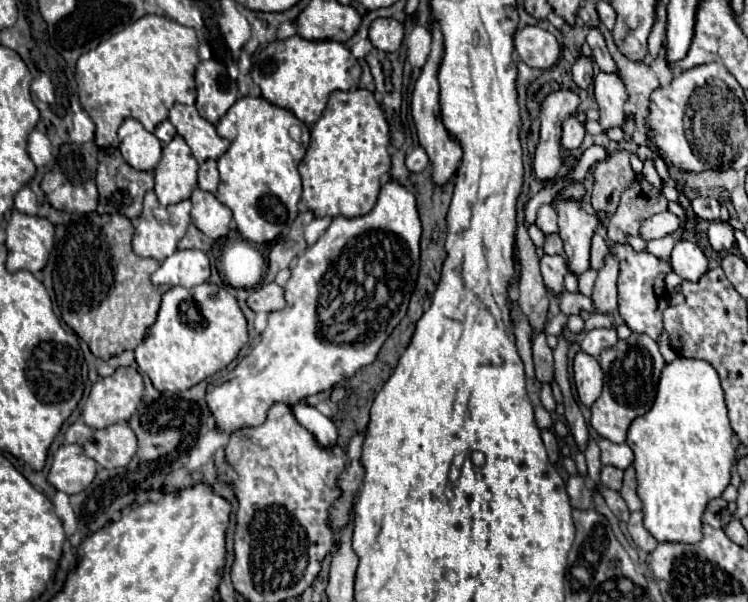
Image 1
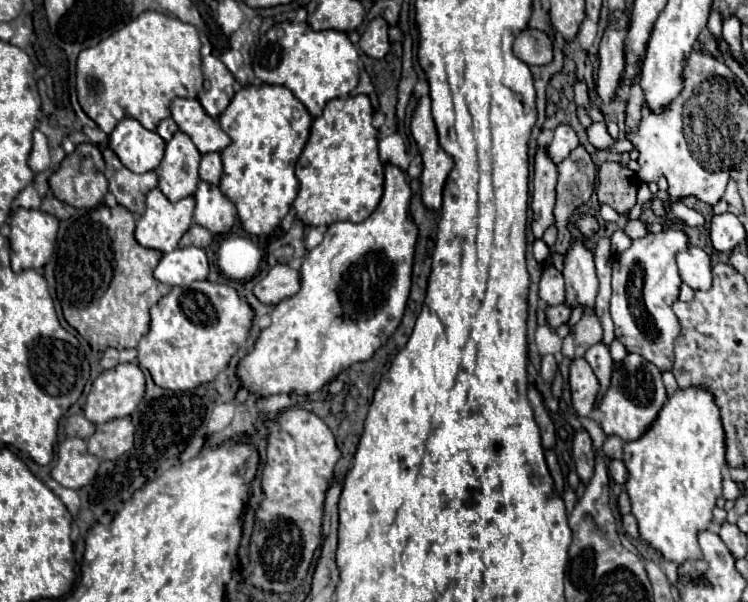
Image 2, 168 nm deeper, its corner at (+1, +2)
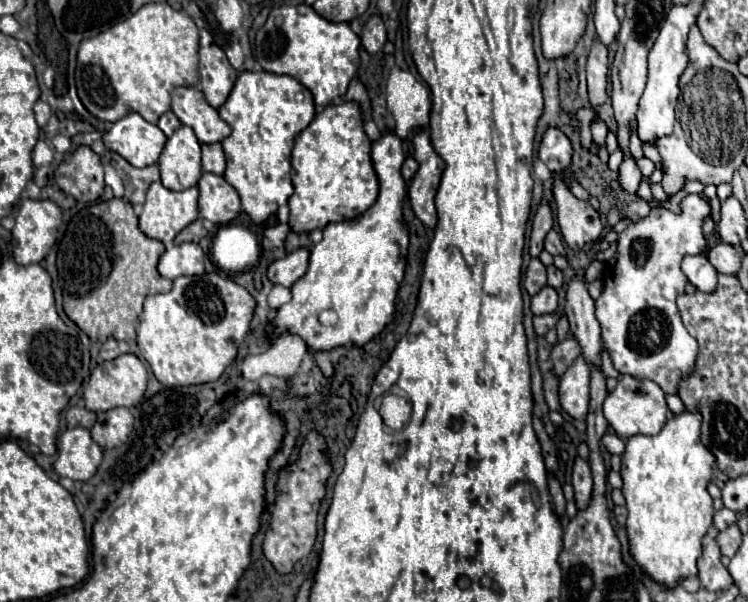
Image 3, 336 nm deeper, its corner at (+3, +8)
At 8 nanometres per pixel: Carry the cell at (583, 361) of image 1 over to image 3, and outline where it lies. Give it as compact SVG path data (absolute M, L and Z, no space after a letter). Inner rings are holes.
M578 356L574 364L560 378L560 404L572 418L578 420L586 418L588 382L590 382L590 368L588 364L584 364L584 358Z

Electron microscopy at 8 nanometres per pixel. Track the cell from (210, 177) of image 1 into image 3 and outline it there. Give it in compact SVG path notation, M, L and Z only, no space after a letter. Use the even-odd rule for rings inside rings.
M202 144L202 170L212 174L224 174L226 160L222 144Z

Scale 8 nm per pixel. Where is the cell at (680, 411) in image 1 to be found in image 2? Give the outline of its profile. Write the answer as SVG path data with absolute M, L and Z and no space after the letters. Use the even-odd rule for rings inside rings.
M704 388L676 390L676 394L666 400L658 420L650 426L650 430L640 440L624 444L624 464L628 470L624 486L632 502L632 514L638 520L640 538L678 566L686 560L702 558L698 532L710 528L712 510L716 500L722 496L722 468L726 466L724 452L726 448L722 422L718 422L718 406L714 406L714 396Z

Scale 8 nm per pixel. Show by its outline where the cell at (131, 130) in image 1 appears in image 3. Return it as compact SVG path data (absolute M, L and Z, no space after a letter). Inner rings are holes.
M132 112L114 122L112 128L104 132L102 140L108 150L120 154L132 166L142 168L158 162L166 136L158 126Z

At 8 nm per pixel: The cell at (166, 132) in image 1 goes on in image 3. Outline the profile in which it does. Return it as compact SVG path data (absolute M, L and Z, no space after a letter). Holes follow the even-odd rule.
M166 112L166 114L162 114L160 120L158 120L158 128L160 128L166 136L172 136L172 132L174 132L176 128L180 128L180 120L176 118L174 112Z

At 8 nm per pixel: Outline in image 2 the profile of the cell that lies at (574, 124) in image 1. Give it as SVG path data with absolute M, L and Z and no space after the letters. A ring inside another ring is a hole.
M562 124L562 126L558 126L558 128L554 130L554 140L552 140L550 146L548 146L548 156L550 156L550 160L552 160L554 164L560 164L564 158L568 158L568 154L570 154L576 146L578 146L578 136L576 136L576 132L574 132L570 126Z

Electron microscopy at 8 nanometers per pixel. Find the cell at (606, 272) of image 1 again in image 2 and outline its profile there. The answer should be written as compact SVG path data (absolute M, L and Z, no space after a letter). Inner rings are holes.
M586 310L580 322L570 330L570 334L564 338L562 354L568 360L582 358L586 350L602 340L602 326L594 310Z

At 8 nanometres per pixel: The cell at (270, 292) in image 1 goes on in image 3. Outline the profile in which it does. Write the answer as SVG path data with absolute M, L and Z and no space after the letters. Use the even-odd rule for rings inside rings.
M300 248L282 260L274 260L266 272L268 280L272 284L290 288L296 280L300 280L300 276L304 276L304 272L308 268L308 256L310 256L310 252L306 248Z

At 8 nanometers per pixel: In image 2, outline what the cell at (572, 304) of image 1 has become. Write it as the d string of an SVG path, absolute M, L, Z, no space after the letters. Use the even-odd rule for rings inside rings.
M558 304L558 306L552 306L546 310L546 324L550 328L558 328L562 324L566 324L570 318L570 308L566 304Z

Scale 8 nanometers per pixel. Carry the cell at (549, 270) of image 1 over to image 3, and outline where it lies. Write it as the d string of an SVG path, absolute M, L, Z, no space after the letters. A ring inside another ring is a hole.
M544 286L534 298L532 298L532 312L534 314L550 314L558 308L558 294L552 286Z

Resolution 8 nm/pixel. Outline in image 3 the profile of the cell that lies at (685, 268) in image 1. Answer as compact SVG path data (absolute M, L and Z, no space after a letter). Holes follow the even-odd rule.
M688 254L682 260L682 272L686 278L702 292L712 292L718 282L718 272L712 268L706 256L702 254Z

